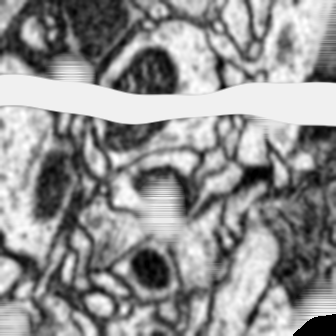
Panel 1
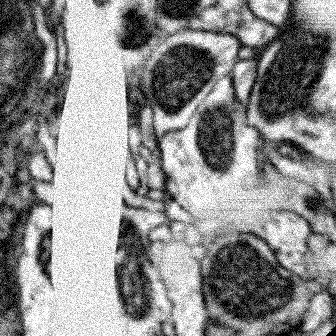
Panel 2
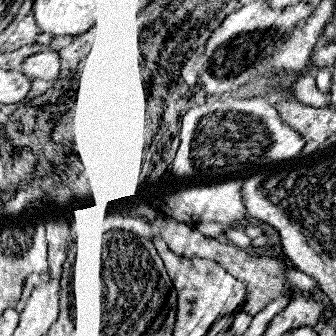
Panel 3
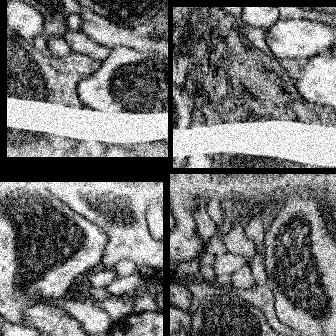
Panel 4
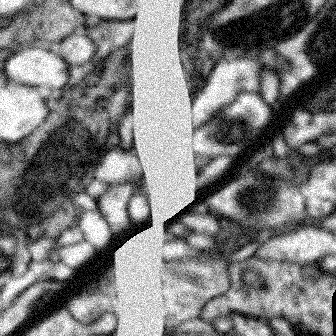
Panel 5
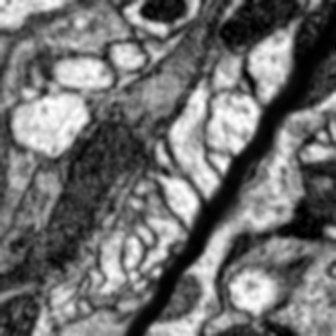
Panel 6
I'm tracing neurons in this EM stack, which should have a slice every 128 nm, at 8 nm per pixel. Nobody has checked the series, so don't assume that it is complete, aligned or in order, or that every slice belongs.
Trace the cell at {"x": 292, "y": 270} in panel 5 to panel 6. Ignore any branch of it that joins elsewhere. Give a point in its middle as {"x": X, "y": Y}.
{"x": 314, "y": 313}

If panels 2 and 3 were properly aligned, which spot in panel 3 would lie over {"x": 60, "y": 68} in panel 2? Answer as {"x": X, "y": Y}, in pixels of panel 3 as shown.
{"x": 180, "y": 72}

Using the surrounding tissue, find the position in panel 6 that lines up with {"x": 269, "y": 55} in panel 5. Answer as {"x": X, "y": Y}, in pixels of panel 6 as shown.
{"x": 248, "y": 56}

